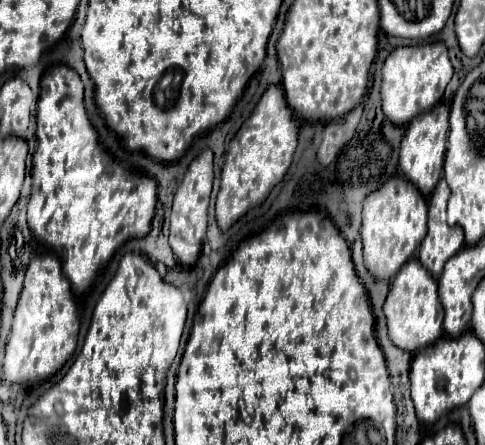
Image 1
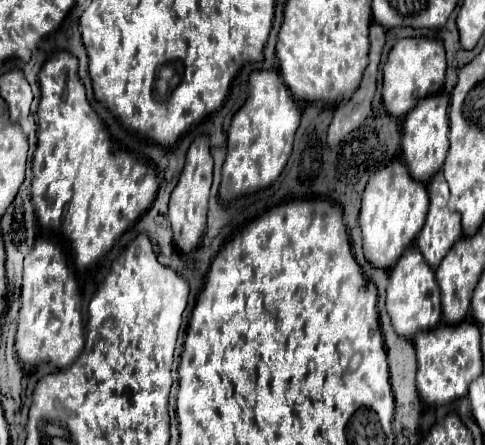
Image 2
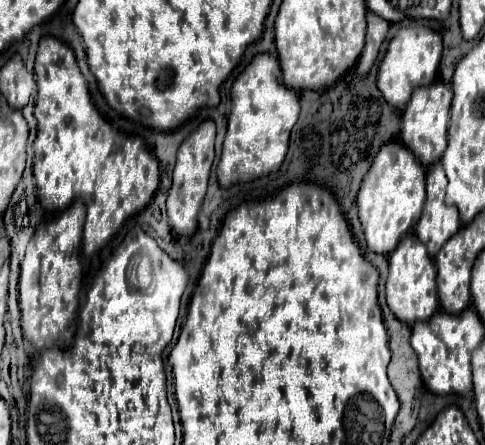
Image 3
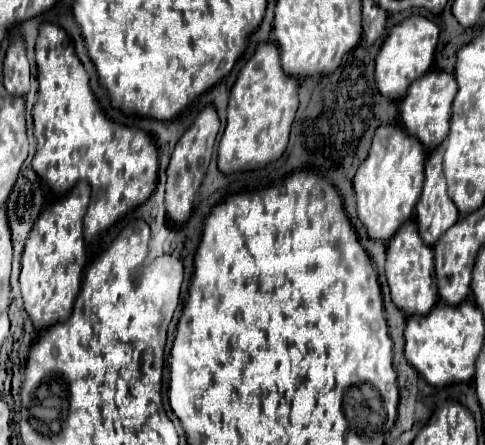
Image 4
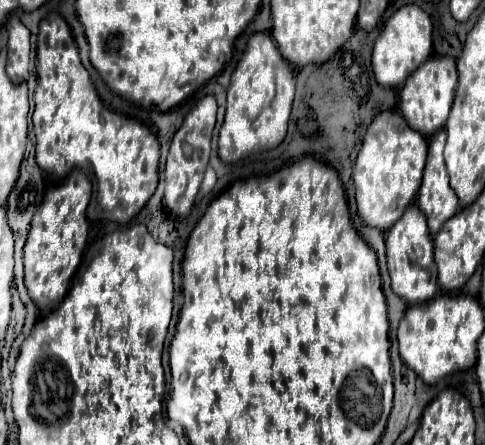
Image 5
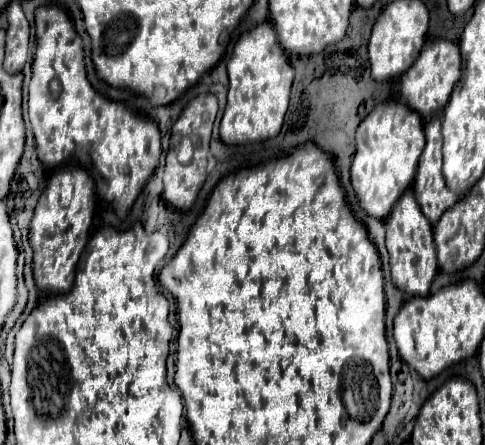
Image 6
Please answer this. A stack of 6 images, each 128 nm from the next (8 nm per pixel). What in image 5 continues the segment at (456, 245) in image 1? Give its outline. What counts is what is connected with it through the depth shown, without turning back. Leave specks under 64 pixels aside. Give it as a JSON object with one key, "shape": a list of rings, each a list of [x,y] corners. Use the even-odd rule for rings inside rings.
{"shape":[[[440,130],[428,144],[428,160],[424,168],[424,180],[416,198],[418,208],[424,212],[430,236],[436,236],[446,220],[458,212],[458,196],[448,184],[448,172],[444,166],[442,150],[446,146],[446,132]]]}

